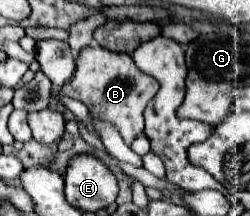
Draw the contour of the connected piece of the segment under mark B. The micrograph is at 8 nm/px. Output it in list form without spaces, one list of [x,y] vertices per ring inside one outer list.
[[[82,48],[76,60],[76,72],[68,84],[62,86],[60,94],[76,98],[88,106],[94,118],[110,122],[126,144],[132,144],[144,132],[144,108],[156,96],[158,82],[142,74],[128,54],[108,52],[104,48]]]

